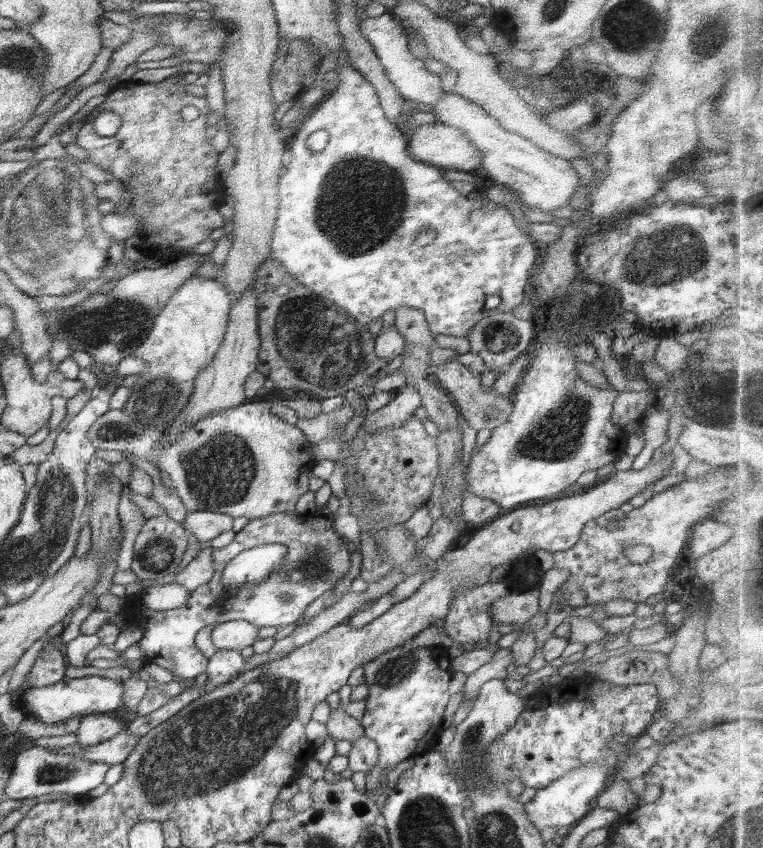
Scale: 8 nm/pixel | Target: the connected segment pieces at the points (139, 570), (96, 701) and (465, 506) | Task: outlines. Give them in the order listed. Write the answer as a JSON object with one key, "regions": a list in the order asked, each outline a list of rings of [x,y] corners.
{"regions":[[[[166,514],[148,519],[134,540],[134,558],[131,569],[141,579],[157,578],[160,575],[172,574],[182,562],[182,556],[184,556],[188,548],[189,537],[190,534],[186,532],[184,526]]],[[[65,676],[60,683],[31,691],[25,699],[22,713],[38,715],[46,725],[62,722],[73,717],[119,711],[124,705],[124,686],[122,682],[100,676],[68,678]]],[[[466,487],[466,490],[462,490],[462,494],[461,514],[471,529],[489,523],[498,517],[500,510],[502,510],[502,507],[496,502],[475,496],[468,487]]]]}

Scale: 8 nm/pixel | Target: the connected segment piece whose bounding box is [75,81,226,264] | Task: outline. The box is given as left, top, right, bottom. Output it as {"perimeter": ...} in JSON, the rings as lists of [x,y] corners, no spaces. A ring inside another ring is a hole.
{"perimeter":[[[162,81],[156,84],[137,82],[133,88],[113,89],[105,101],[97,106],[86,123],[81,126],[75,143],[88,152],[88,161],[108,170],[112,180],[121,180],[126,184],[126,191],[131,192],[132,200],[126,210],[115,208],[114,214],[121,216],[137,216],[139,228],[136,235],[142,239],[144,257],[152,264],[175,260],[192,254],[190,251],[198,243],[209,239],[213,230],[224,226],[225,218],[220,214],[219,205],[226,196],[222,179],[218,177],[216,165],[218,152],[214,152],[210,138],[206,136],[206,116],[210,112],[208,101],[204,97],[187,94],[180,83],[169,84]],[[186,106],[194,106],[200,112],[194,120],[184,120],[182,110]],[[104,111],[118,114],[122,124],[114,136],[100,136],[94,132],[92,121]]]}

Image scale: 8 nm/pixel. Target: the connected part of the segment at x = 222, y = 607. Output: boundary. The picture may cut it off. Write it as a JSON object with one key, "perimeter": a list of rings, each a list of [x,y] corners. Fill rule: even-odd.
{"perimeter":[[[294,509],[294,511],[288,511],[288,513],[276,513],[249,520],[244,528],[235,534],[230,544],[222,548],[213,548],[214,576],[212,576],[210,582],[198,586],[193,593],[190,593],[186,603],[177,609],[155,611],[146,607],[139,597],[130,598],[121,611],[126,614],[128,624],[144,625],[144,636],[136,642],[145,652],[142,662],[158,664],[158,666],[170,670],[179,680],[185,678],[195,679],[198,674],[206,672],[208,664],[206,656],[195,646],[195,636],[202,628],[210,626],[210,624],[217,625],[230,620],[245,620],[259,629],[264,628],[264,626],[288,626],[288,624],[299,622],[308,608],[312,604],[321,601],[326,593],[332,592],[350,570],[351,553],[346,547],[346,543],[342,541],[342,537],[332,527],[326,528],[326,530],[316,530],[315,527],[312,527],[314,518],[316,518],[315,513],[301,514]],[[266,544],[283,544],[287,548],[284,563],[278,570],[272,571],[270,577],[264,579],[262,583],[242,583],[242,585],[230,587],[224,587],[220,583],[220,576],[222,576],[226,564],[232,558],[236,558],[243,550]]]}

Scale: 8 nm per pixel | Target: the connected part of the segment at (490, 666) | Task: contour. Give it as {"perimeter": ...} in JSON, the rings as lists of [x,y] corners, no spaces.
{"perimeter":[[[499,648],[493,651],[490,662],[480,666],[475,674],[468,676],[464,686],[464,701],[462,702],[473,705],[478,699],[479,689],[489,680],[494,678],[504,680],[507,678],[508,666],[514,663],[514,652],[512,648]]]}

